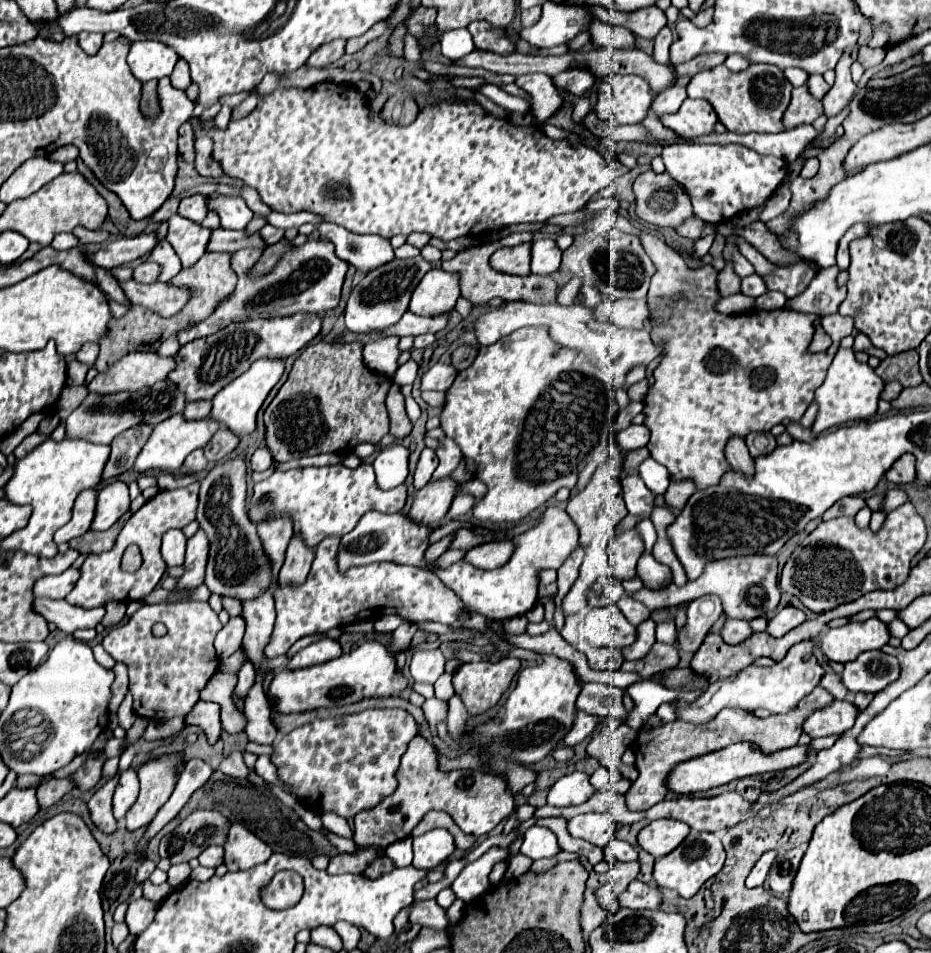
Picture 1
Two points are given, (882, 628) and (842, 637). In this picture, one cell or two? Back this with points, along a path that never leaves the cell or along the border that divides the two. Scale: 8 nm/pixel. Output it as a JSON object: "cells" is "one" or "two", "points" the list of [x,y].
{"cells":"one","points":[[862,635]]}

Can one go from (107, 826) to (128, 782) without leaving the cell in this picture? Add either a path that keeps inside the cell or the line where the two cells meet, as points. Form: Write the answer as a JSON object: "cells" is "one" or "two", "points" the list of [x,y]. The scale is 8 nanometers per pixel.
{"cells":"two","points":[[119,774],[119,781],[116,785],[113,794],[113,814],[114,817],[120,822]]}

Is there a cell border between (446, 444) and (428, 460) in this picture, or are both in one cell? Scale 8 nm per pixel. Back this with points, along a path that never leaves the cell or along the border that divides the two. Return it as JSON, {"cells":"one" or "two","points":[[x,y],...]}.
{"cells":"two","points":[[430,482],[430,479],[432,478],[432,475],[434,474],[436,467],[438,467],[439,465],[439,459],[436,450]]}

